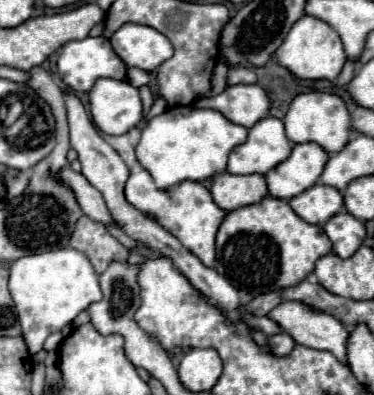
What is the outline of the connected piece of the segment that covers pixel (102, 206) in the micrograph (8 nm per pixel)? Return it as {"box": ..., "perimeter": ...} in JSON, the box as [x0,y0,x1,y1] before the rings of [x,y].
{"box":[58,168,116,226],"perimeter":[[[64,168],[60,174],[58,174],[60,180],[66,180],[66,186],[68,188],[74,188],[76,192],[76,198],[78,198],[78,204],[82,208],[82,212],[94,220],[94,222],[100,222],[104,226],[110,226],[110,224],[116,224],[114,218],[110,216],[108,208],[106,208],[106,202],[102,198],[102,194],[78,172],[74,172],[72,168]]]}

